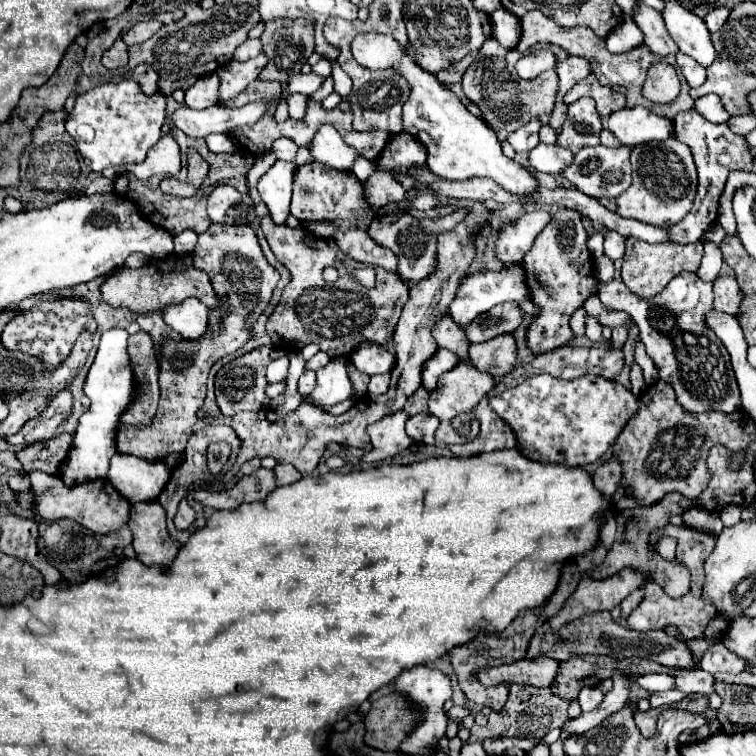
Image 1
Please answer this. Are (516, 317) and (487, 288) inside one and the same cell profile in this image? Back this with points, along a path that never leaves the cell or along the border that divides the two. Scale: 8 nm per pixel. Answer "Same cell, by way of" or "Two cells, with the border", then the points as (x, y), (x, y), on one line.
Two cells, with the border (464, 331), (475, 318), (491, 310), (493, 306), (508, 301), (517, 301), (518, 303)

